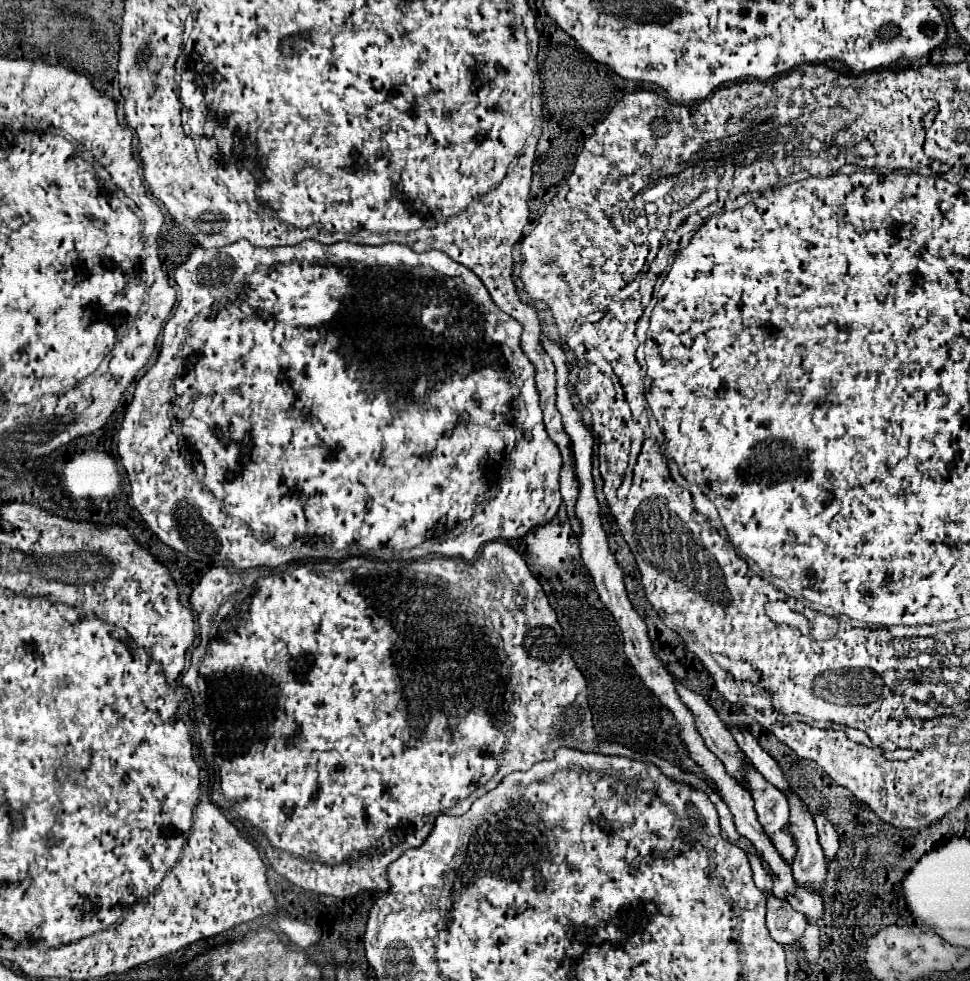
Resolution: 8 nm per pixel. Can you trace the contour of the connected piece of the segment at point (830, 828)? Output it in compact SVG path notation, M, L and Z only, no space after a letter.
M824 813L816 815L814 821L816 821L818 839L820 839L820 845L824 849L824 855L826 855L826 859L832 859L838 851L838 833L836 833L834 825L828 821L828 817Z

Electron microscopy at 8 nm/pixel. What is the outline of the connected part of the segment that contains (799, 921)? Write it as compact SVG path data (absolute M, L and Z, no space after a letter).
M764 891L764 895L768 901L766 903L768 905L766 927L772 935L772 939L778 941L780 945L798 941L804 933L808 919L804 919L804 915L800 915L800 911L794 911L788 901L778 899L774 895L774 891Z

